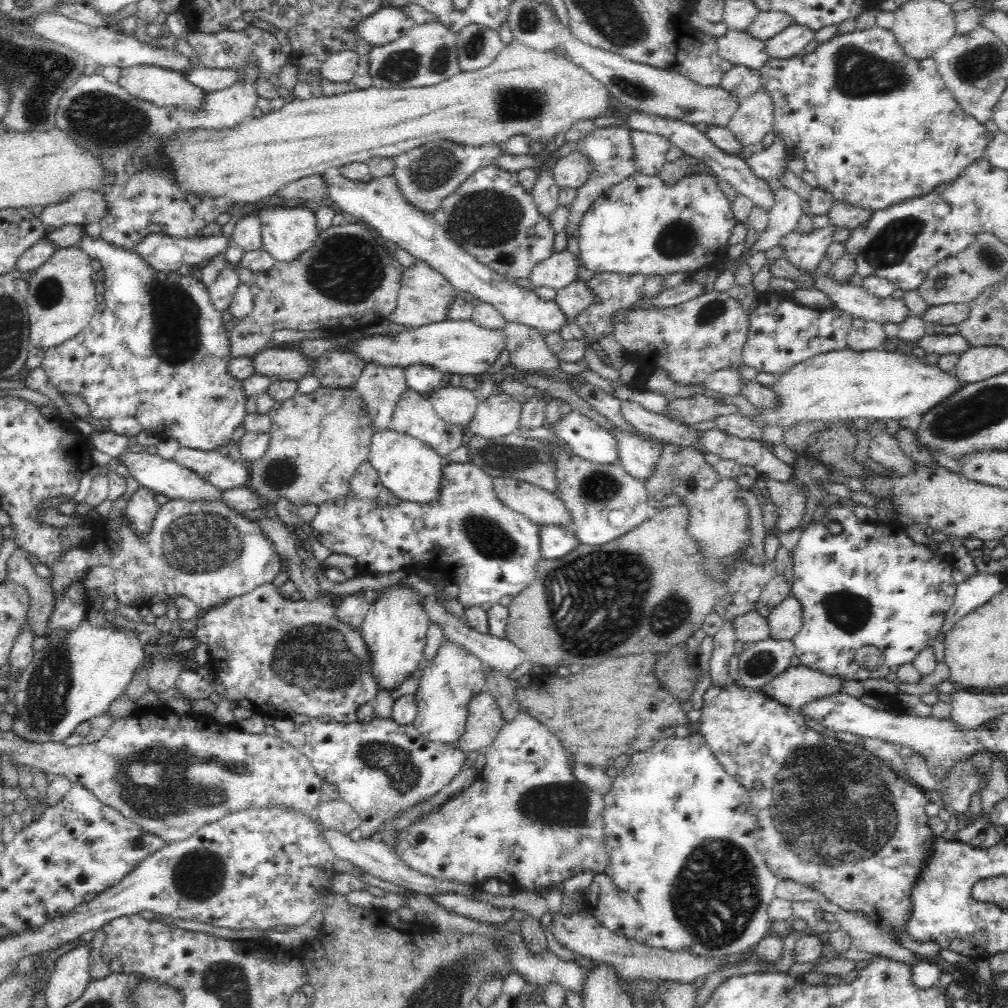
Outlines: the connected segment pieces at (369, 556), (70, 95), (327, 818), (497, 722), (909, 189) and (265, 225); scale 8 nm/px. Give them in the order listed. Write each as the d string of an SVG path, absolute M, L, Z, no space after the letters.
M364 461L360 466L356 469L355 475L352 477L351 480L351 497L348 497L347 499L338 499L335 501L328 501L328 502L323 502L322 504L319 504L319 511L316 514L314 520L309 524L312 527L312 532L314 534L314 538L316 538L316 541L320 542L320 544L323 544L326 546L326 548L330 548L333 553L336 554L345 554L346 556L352 556L356 559L356 572L358 575L362 574L378 574L380 572L398 572L398 570L404 570L406 568L406 565L409 564L410 568L414 569L415 572L417 573L417 570L424 565L424 568L430 569L432 573L436 573L437 576L442 576L440 568L452 568L452 577L449 579L450 582L456 582L458 585L458 590L460 593L458 594L457 600L464 604L465 606L474 606L474 607L480 607L481 604L484 603L492 603L495 604L498 602L500 598L503 596L511 596L514 597L518 595L520 592L523 592L526 588L528 588L528 585L530 585L534 581L534 577L536 574L535 568L536 568L536 562L541 559L540 556L540 539L538 536L538 532L540 530L540 526L537 524L534 524L527 516L524 516L523 514L514 512L508 505L503 505L502 501L496 496L496 493L494 492L494 487L493 487L493 478L488 475L488 473L485 473L483 469L480 467L473 465L470 462L464 462L464 463L447 463L444 462L442 468L440 468L440 492L438 492L438 496L436 496L436 500L432 500L432 502L428 502L426 504L418 504L416 502L408 502L405 500L402 500L401 498L398 498L397 496L394 496L382 483L380 482L378 474L376 474L376 470L372 468L372 465L368 463L368 461Z
M248 65L245 69L240 69L238 74L243 76L243 81L238 81L228 88L222 88L222 90L204 91L203 104L198 109L160 106L138 99L126 92L117 82L108 81L102 76L102 72L90 75L83 74L76 81L76 84L73 84L70 90L64 94L60 100L58 114L56 114L58 130L66 132L82 150L96 156L104 168L105 178L100 193L104 197L106 209L104 218L99 222L101 224L100 239L128 252L136 251L138 244L141 244L146 236L150 236L152 233L169 238L196 240L196 238L203 237L198 235L200 230L204 230L206 226L216 222L220 215L230 212L231 205L229 203L231 200L228 196L210 197L180 189L180 185L176 183L174 165L164 155L164 150L166 150L166 144L174 142L182 134L199 130L222 132L236 128L238 124L253 117L259 99L256 95L256 89L254 89L259 77L258 71L256 71L256 67Z
M340 798L328 802L319 801L316 811L319 821L328 829L334 828L344 834L349 834L350 830L359 828L356 811Z
M485 689L468 700L465 732L458 739L458 748L464 752L484 751L504 724L495 698Z
M874 25L869 29L856 29L851 33L834 36L825 43L820 43L812 52L796 55L787 59L769 58L760 68L760 88L768 93L772 100L774 123L773 134L780 137L790 153L795 153L806 165L806 171L812 172L818 181L818 189L830 192L833 198L840 202L848 202L852 206L879 211L892 204L902 202L912 197L924 196L936 189L940 184L955 180L964 168L973 164L977 158L982 157L989 144L986 140L986 128L978 123L972 116L965 114L957 101L944 84L940 73L936 70L933 57L916 60L908 57L902 47L896 43L896 37L891 30Z
M309 205L269 207L260 211L263 250L271 255L274 262L291 263L314 245L319 233L316 229L314 211L315 207Z

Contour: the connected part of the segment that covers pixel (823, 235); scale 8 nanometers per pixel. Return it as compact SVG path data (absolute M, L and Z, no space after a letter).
M828 224L807 234L797 231L787 234L788 236L784 236L780 242L780 247L785 252L784 258L800 270L814 270L825 256L830 244L835 242L834 233L837 228L839 227Z

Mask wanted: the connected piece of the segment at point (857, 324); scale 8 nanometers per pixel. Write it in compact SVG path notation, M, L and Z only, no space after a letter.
M853 319L847 334L847 348L864 352L882 348L888 338L882 324L876 321Z

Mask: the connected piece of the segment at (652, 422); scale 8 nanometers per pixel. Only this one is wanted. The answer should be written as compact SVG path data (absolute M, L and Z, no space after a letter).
M621 400L620 414L644 439L656 440L661 444L670 442L680 446L700 447L698 431L686 427L680 421L654 413L639 402Z

